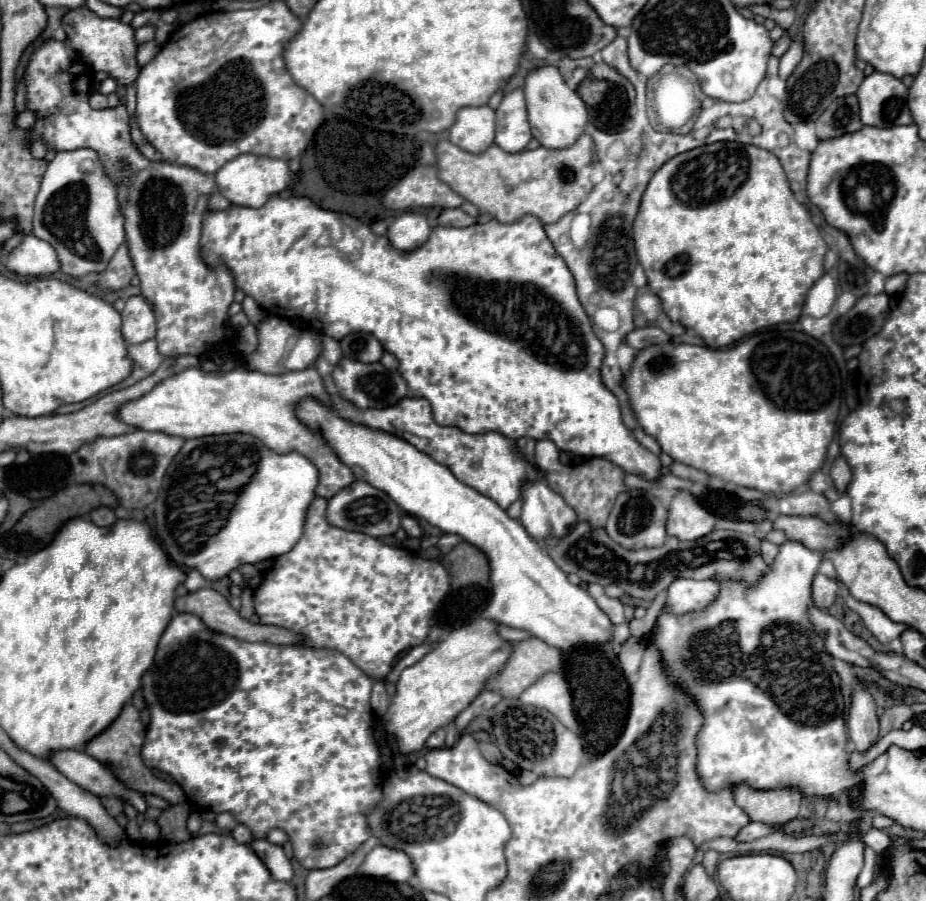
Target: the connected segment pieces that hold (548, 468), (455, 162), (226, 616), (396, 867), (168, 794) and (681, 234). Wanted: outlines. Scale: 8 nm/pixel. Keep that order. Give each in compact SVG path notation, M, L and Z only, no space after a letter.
M545 439L536 442L535 462L541 470L547 472L547 484L565 498L565 502L577 512L579 520L587 520L595 528L605 526L607 516L613 508L613 500L617 498L617 494L625 492L623 484L625 472L605 458L591 458L581 462L579 466L563 466L559 462L559 450L556 445L551 440Z
M581 134L577 144L565 150L537 148L515 154L503 152L497 144L491 144L481 154L471 154L449 140L441 140L435 146L435 154L441 180L477 206L479 212L491 214L503 224L517 222L525 214L537 216L543 224L557 222L561 216L575 210L593 188L589 180L593 140L589 134Z
M201 588L197 592L189 592L185 596L179 596L175 600L175 612L181 614L181 612L189 612L189 614L195 614L199 616L207 628L211 628L213 632L221 632L225 636L233 636L237 640L243 640L243 642L269 642L269 644L299 644L301 638L289 630L283 630L283 628L277 628L277 626L263 626L263 624L253 624L249 620L243 620L231 606L229 606L229 600L225 596L221 596L217 590L211 590L211 588Z
M375 846L365 862L361 864L361 872L375 878L385 878L391 882L409 882L413 880L413 860L405 852L397 852L395 848Z
M125 704L125 708L123 708L123 712L119 714L119 718L117 718L105 732L101 732L99 736L95 736L95 738L87 744L85 752L87 752L89 756L93 756L95 760L99 760L101 764L109 766L109 768L115 772L115 776L117 776L119 780L123 780L123 782L125 782L127 786L131 786L131 788L135 788L135 790L139 790L139 792L143 792L143 794L161 796L161 798L165 798L169 804L185 802L185 794L183 794L183 790L181 790L179 784L175 784L175 782L165 782L165 780L157 778L147 766L143 766L141 748L143 748L143 744L145 744L145 732L147 732L147 728L145 728L145 724L141 722L139 710L137 710L133 704Z
M715 142L707 146L693 148L689 152L677 154L669 162L665 162L649 180L647 190L641 198L639 212L633 222L633 240L635 240L635 252L639 264L645 268L645 276L649 280L649 290L657 294L663 302L663 312L673 320L683 324L685 328L691 328L695 334L699 334L707 346L711 348L723 348L737 340L741 340L747 334L753 334L761 328L783 324L783 322L795 322L801 316L801 306L805 302L807 290L825 274L823 258L827 252L827 244L821 238L817 226L811 222L805 206L801 206L791 188L789 180L783 172L783 166L777 156L771 152L757 148L757 146L745 146L739 142Z

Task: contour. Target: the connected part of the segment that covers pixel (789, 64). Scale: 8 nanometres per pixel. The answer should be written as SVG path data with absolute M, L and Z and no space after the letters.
M797 40L791 44L791 48L781 56L781 64L779 64L779 78L787 80L789 74L795 70L795 66L801 62L803 56L803 42Z

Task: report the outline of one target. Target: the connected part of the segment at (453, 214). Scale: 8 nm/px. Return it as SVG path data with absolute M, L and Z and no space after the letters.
M451 208L451 210L443 210L443 214L439 216L439 224L443 224L443 226L467 228L467 226L477 224L477 218L465 214L461 208Z

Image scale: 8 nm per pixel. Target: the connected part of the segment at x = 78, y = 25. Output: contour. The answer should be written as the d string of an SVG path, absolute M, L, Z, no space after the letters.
M81 6L69 10L63 16L63 30L67 32L67 38L71 40L75 52L93 72L107 72L111 78L115 78L119 84L125 86L131 86L137 80L141 68L137 64L137 40L133 40L133 32L135 32L133 26L113 18L103 20L95 12Z

